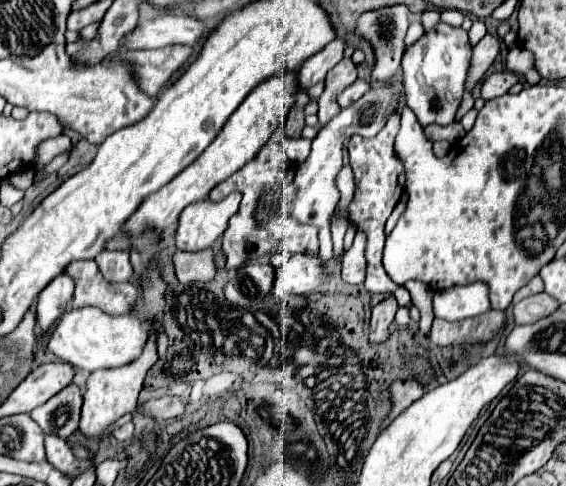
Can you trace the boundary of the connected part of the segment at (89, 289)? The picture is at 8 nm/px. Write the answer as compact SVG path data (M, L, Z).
M75 261L65 270L75 277L75 301L71 307L99 307L109 315L131 313L137 299L137 287L131 283L109 283L101 277L95 261Z

